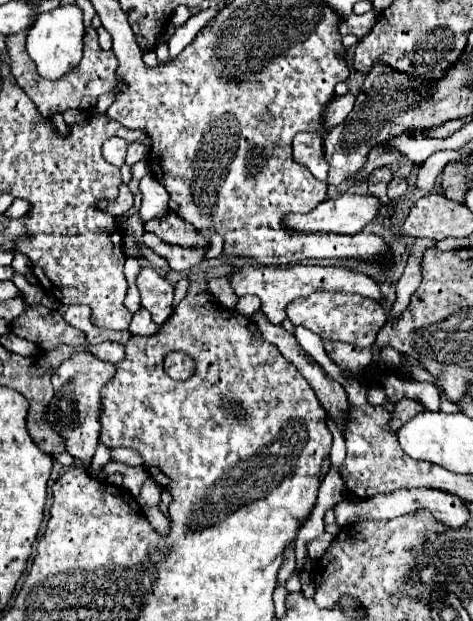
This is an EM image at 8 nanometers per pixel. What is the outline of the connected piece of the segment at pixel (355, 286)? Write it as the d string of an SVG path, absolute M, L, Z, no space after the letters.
M242 266L236 268L230 276L230 286L236 292L238 298L246 294L254 294L262 300L262 314L268 318L272 324L280 324L286 318L286 304L300 298L308 296L314 290L342 290L342 292L358 292L368 298L380 298L378 284L364 276L350 272L346 268L322 268L322 266L286 266L286 268L276 268L276 266Z

